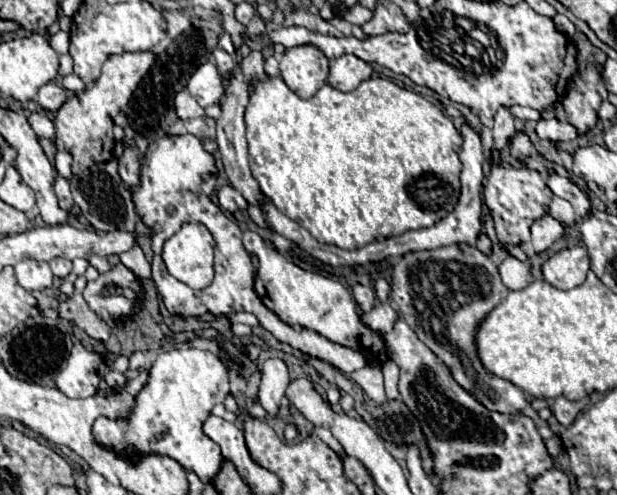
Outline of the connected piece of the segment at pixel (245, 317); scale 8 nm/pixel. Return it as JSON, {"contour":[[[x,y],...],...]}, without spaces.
{"contour":[[[248,312],[231,313],[227,316],[231,322],[247,324],[251,327],[259,324],[255,315]]]}

